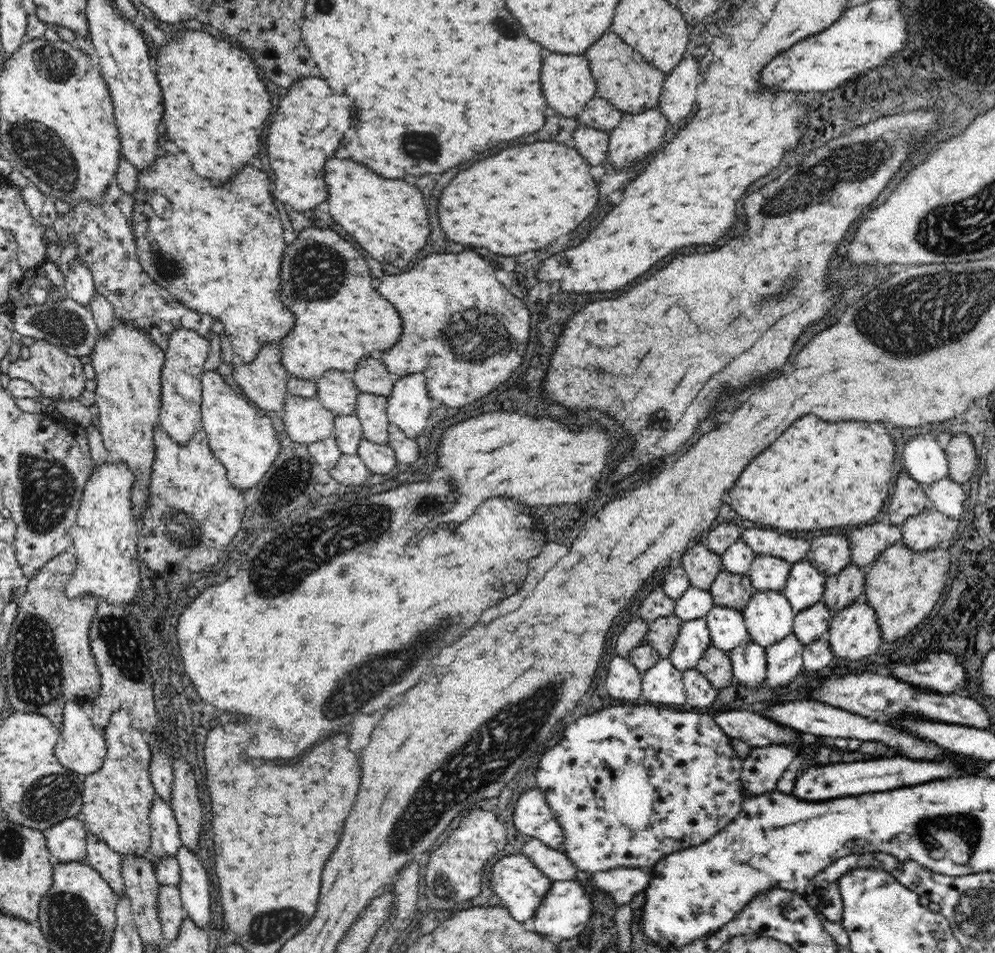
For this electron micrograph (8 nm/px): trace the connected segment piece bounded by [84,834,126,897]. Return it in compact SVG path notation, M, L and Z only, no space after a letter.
M89 834L87 837L87 858L84 862L94 868L119 897L126 893L121 860L120 854Z

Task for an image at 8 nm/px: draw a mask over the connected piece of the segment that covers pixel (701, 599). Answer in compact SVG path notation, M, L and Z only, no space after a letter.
M690 586L675 600L673 612L683 621L705 618L713 607L713 598L708 589L698 589Z

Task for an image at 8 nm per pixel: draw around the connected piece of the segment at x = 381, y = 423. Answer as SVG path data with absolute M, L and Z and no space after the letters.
M360 392L356 398L355 414L360 420L363 438L376 444L388 445L389 419L385 396Z

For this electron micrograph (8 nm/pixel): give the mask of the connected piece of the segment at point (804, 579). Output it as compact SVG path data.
M804 558L792 564L782 593L798 613L821 601L826 580L827 576L816 570L812 563Z

